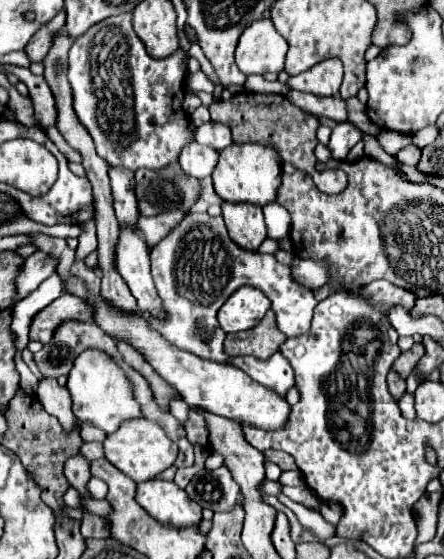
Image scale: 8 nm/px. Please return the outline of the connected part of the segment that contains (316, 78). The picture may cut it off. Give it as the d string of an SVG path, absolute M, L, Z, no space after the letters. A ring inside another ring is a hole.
M322 60L310 70L292 76L288 80L292 90L310 92L314 96L336 96L342 84L342 62L340 60Z

